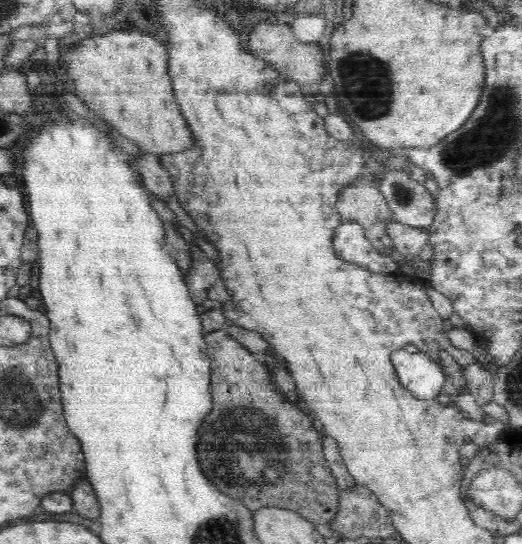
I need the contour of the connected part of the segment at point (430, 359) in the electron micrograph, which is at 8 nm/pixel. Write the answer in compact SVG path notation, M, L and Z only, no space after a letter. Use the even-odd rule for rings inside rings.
M398 349L391 358L401 384L413 396L430 400L440 395L447 374L433 355L422 351L412 354Z

